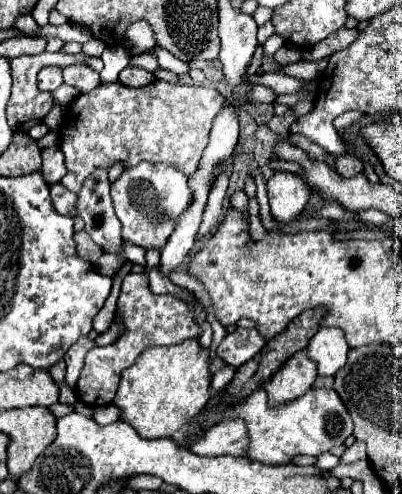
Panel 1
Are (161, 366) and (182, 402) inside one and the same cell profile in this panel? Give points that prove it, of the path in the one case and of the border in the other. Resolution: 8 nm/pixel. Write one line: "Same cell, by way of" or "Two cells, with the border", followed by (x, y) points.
Same cell, by way of (182, 382)

